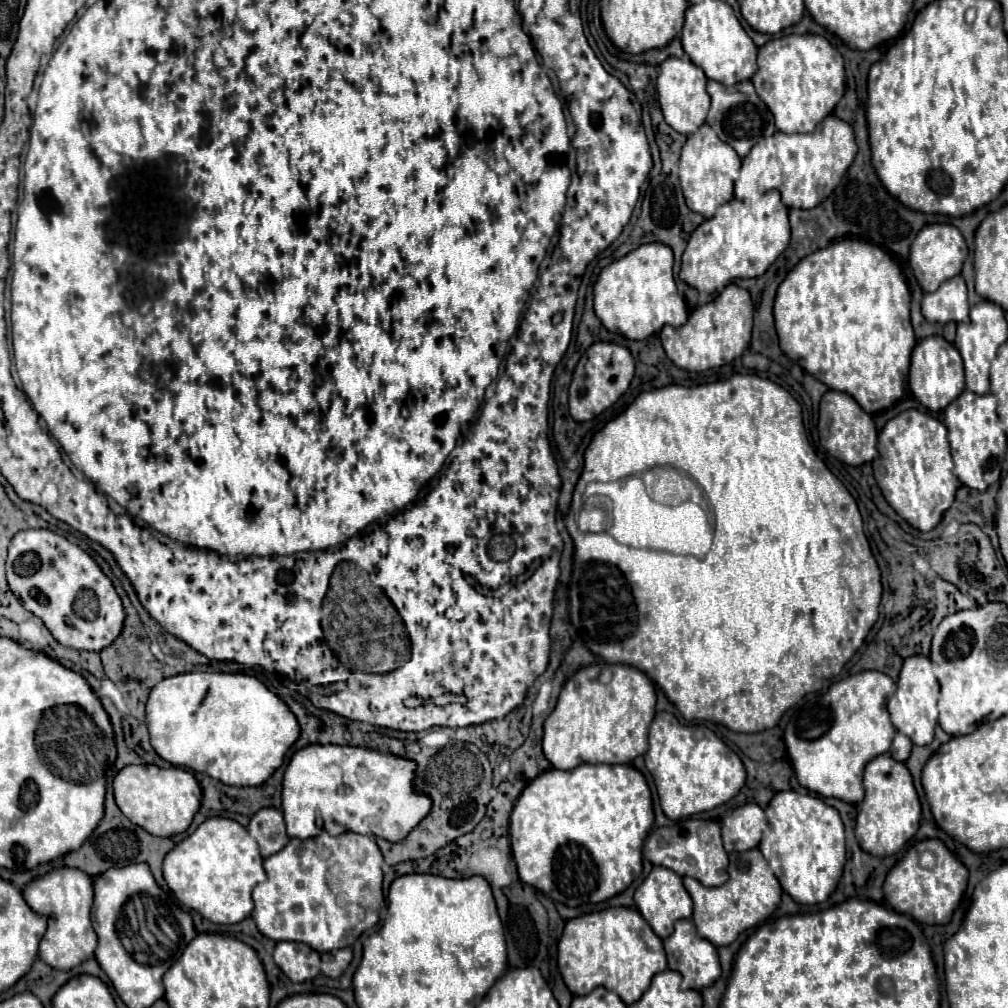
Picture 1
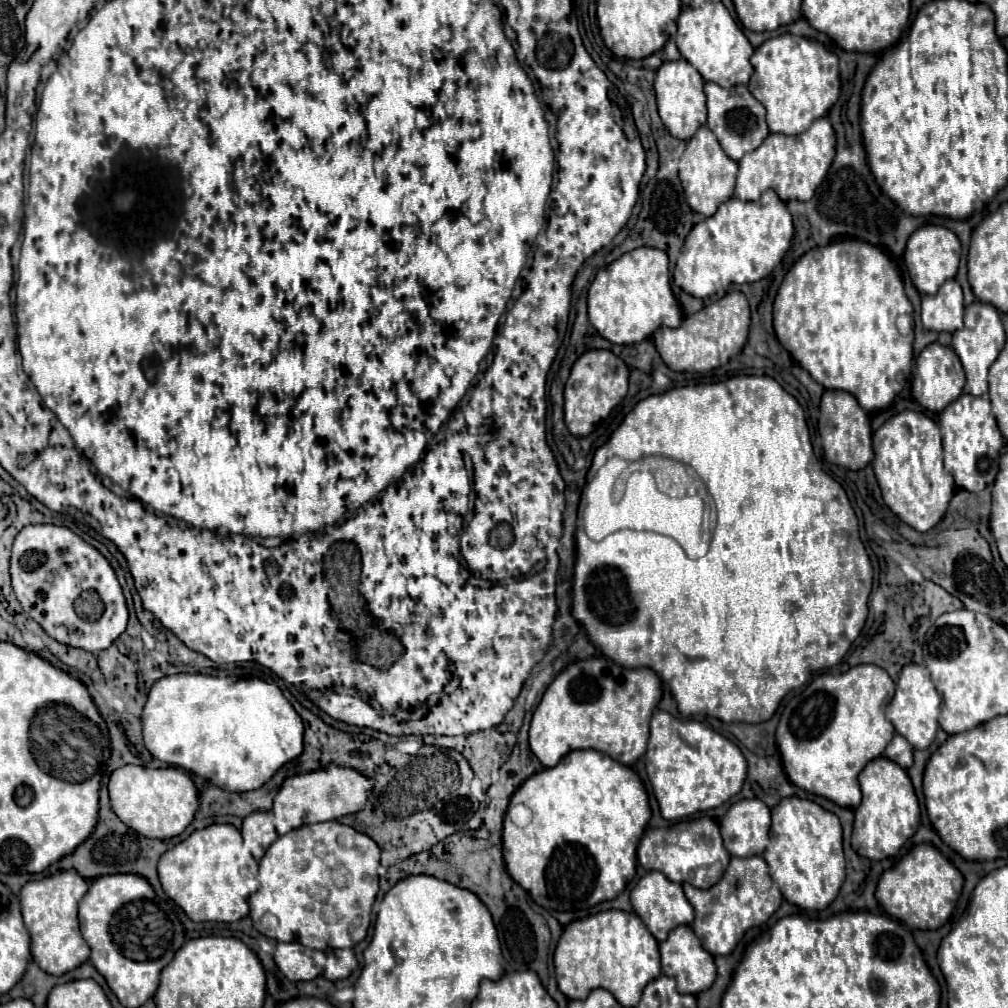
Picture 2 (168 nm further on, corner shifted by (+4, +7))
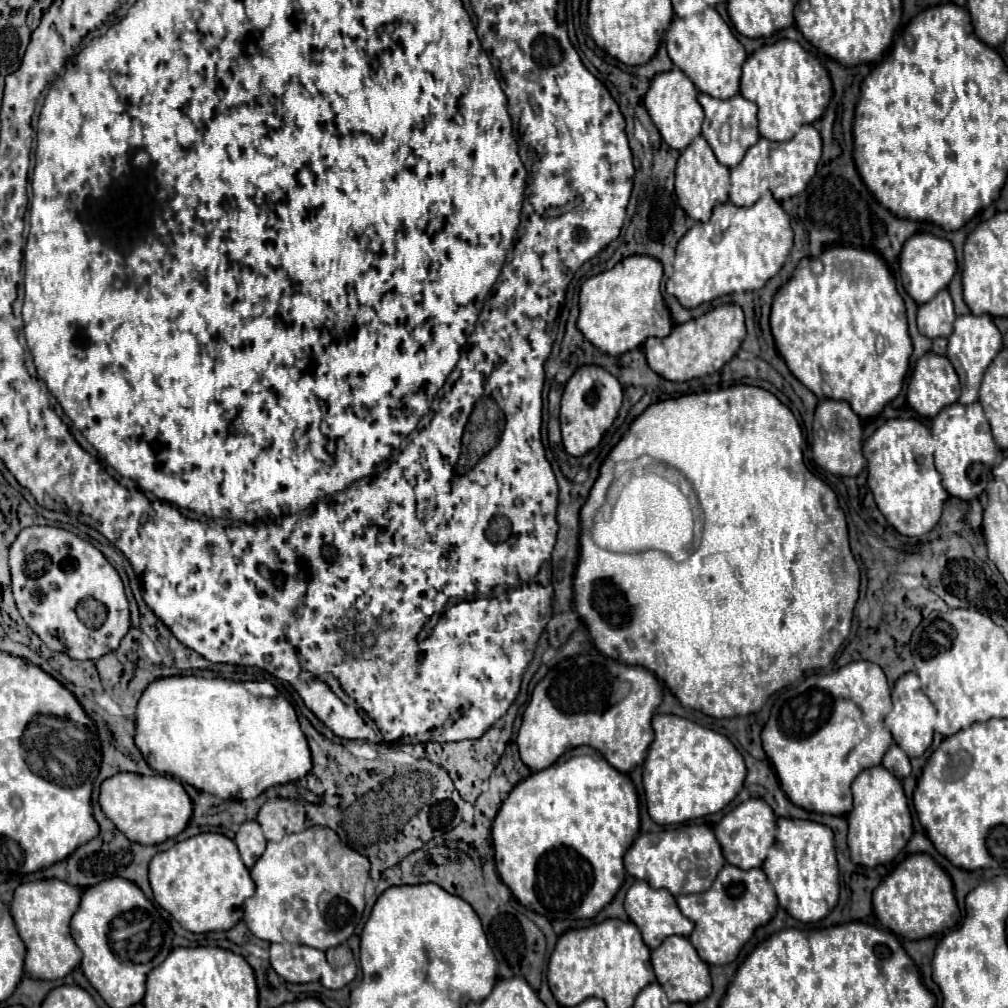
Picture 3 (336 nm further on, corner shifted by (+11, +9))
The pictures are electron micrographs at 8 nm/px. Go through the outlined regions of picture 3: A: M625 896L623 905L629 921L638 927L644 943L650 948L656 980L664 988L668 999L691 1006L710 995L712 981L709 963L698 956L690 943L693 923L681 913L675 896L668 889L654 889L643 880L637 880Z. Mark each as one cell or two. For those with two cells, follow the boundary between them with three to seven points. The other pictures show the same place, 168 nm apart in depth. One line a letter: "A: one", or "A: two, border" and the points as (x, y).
A: two, border (688, 936), (681, 934), (669, 935), (656, 948), (651, 950)

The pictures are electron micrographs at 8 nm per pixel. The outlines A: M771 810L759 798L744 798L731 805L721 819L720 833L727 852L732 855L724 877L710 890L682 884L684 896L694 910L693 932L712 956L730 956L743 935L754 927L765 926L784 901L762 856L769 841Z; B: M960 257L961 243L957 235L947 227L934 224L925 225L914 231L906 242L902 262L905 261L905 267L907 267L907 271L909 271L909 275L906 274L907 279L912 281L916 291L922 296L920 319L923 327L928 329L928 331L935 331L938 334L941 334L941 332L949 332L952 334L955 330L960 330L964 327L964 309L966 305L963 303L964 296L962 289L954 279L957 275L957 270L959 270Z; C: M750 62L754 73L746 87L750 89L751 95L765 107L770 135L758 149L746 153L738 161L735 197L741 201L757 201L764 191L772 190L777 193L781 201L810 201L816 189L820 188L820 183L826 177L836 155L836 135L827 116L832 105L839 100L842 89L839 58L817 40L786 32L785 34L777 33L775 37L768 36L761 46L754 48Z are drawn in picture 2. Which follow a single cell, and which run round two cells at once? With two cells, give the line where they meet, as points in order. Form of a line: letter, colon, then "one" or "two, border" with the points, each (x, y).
A: two, border (732, 856), (747, 857), (761, 856)
B: two, border (953, 279), (949, 278), (946, 280), (934, 293), (921, 295)
C: two, border (826, 117), (817, 118), (799, 134), (770, 133)

